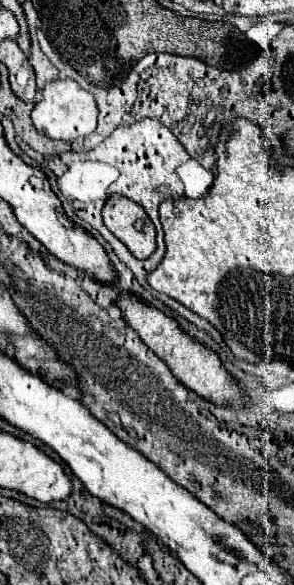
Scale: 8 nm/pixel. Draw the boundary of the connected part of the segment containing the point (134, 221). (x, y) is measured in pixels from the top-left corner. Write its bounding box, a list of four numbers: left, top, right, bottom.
[103,195,155,259]

